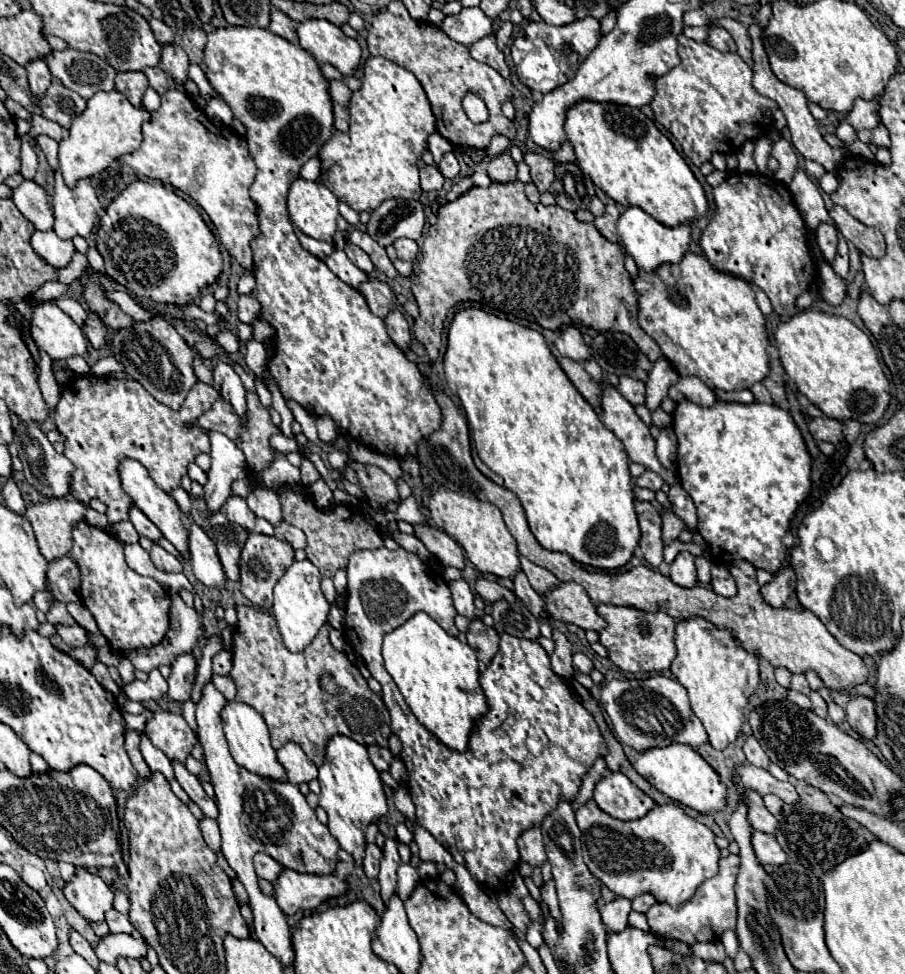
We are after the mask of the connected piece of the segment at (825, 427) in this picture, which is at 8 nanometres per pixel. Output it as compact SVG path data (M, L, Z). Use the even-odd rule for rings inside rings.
M827 416L811 420L809 432L813 434L813 438L817 442L825 440L825 442L831 442L831 444L839 444L845 438L843 436L843 422L835 420L835 418L827 418Z

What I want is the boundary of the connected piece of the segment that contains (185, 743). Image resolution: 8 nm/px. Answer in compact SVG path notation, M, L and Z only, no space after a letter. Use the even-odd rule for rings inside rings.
M155 712L147 722L145 734L169 760L177 760L181 764L185 764L185 758L197 744L193 730L187 726L183 716L175 712Z

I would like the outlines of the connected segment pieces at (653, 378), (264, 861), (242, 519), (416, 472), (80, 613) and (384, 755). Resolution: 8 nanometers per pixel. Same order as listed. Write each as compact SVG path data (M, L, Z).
M659 358L653 364L653 370L649 372L649 380L647 380L647 402L645 406L649 410L655 410L661 400L667 396L667 390L673 382L679 380L677 370L671 368L671 364L665 358Z
M263 852L255 854L253 864L255 864L257 876L259 876L259 878L265 878L265 880L269 880L269 882L275 882L277 876L281 874L281 870L283 870L283 866L281 866L277 860L273 860L269 854L263 854Z
M231 496L231 498L225 502L223 512L225 512L225 516L229 518L229 522L243 526L247 532L253 532L253 528L255 528L255 514L249 510L245 498L241 498L241 496Z
M406 456L400 461L404 472L411 476L417 477L420 475L420 463L415 456Z
M69 602L69 604L67 604L67 612L75 618L75 622L77 622L81 628L85 628L85 630L89 630L89 632L99 632L99 628L97 628L97 624L95 624L95 618L91 616L91 612L85 608L83 602Z
M369 746L367 750L369 750L369 758L371 758L373 766L375 766L379 772L387 772L393 754L391 754L387 748L379 748L379 746Z

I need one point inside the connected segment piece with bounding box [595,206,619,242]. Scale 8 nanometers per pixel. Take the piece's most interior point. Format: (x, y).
(605, 224)

